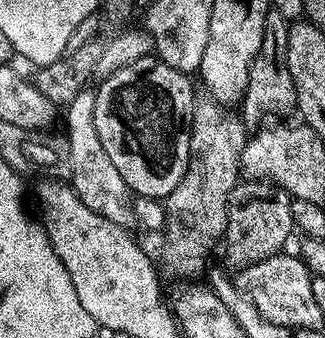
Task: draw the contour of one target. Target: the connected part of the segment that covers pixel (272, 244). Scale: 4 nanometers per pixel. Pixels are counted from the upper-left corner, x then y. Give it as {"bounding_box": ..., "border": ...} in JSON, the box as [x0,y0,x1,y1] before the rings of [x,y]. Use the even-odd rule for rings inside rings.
{"bounding_box":[224,180,295,266],"border":[[[245,180],[231,190],[229,199],[229,224],[225,227],[224,241],[229,242],[225,252],[229,255],[229,260],[236,266],[254,264],[259,260],[265,260],[269,256],[276,256],[282,251],[281,248],[289,240],[289,235],[294,235],[295,229],[291,218],[291,202],[293,197],[287,190],[268,180]]]}

